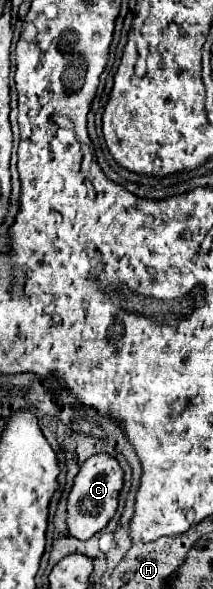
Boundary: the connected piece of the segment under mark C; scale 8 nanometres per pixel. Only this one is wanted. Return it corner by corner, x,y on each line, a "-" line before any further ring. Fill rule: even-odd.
97,453
89,457
81,465
81,471
75,477
75,485
67,499
69,533
85,541
85,539
91,539
95,533
103,531
117,511
121,489
123,489
123,469
119,467
119,461
107,453

